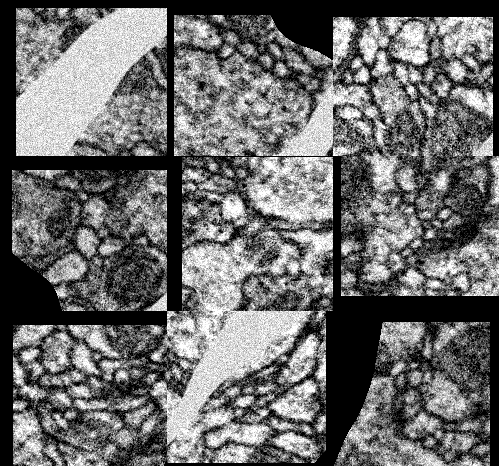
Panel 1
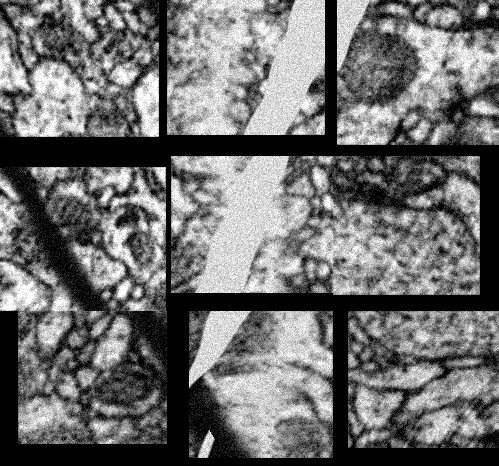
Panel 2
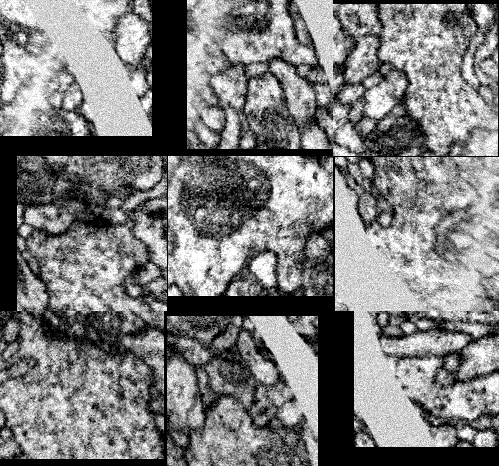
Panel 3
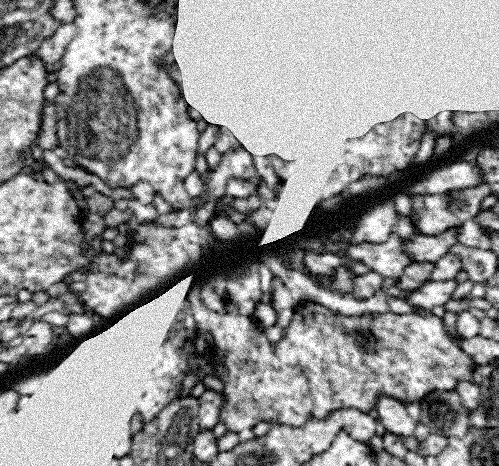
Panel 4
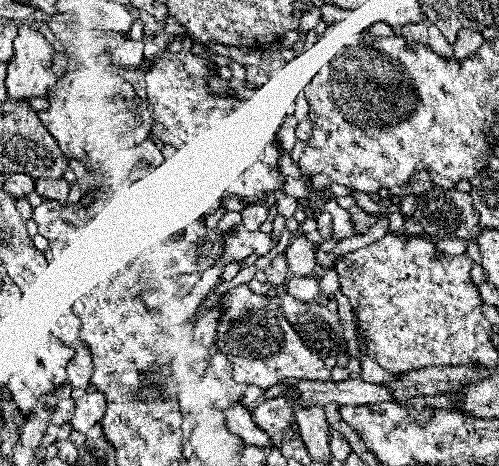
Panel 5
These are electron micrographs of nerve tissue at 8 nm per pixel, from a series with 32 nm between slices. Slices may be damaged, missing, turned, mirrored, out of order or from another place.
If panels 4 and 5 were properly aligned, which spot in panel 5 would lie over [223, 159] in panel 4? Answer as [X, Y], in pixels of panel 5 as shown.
[347, 211]

